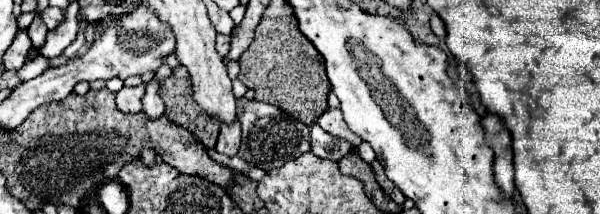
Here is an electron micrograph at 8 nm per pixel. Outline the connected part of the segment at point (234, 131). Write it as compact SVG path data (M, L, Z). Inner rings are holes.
M236 122L236 126L222 126L216 143L216 152L229 157L236 156L241 140L242 130L241 126L238 126L238 122Z

